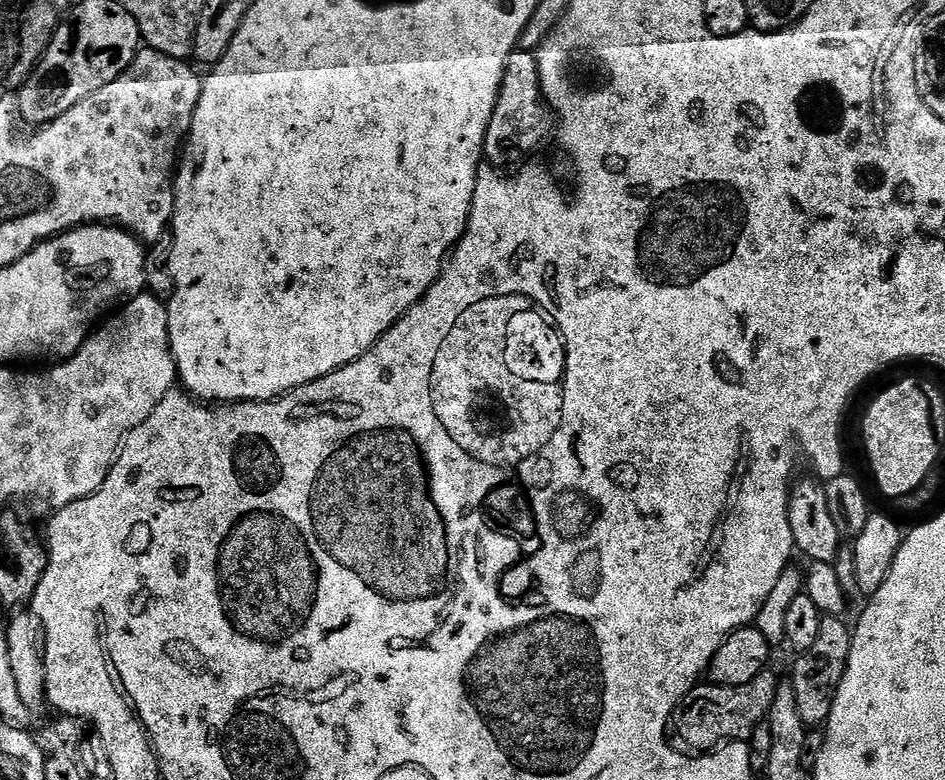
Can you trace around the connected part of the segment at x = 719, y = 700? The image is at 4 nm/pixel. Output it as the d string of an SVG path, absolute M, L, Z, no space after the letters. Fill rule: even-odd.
M765 670L762 674L758 674L758 678L754 678L754 682L746 682L746 686L726 686L722 688L711 682L705 683L705 688L697 686L673 710L670 721L671 731L673 733L676 731L676 736L685 744L685 746L683 745L685 749L696 754L711 753L713 749L725 742L734 740L751 741L754 730L768 719L768 711L774 702L777 683L778 677L772 673L772 670Z

